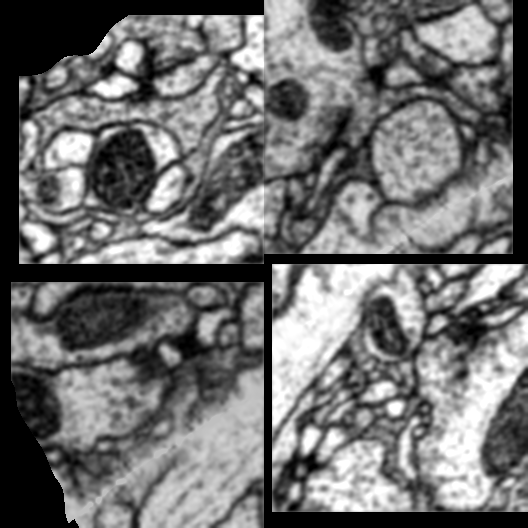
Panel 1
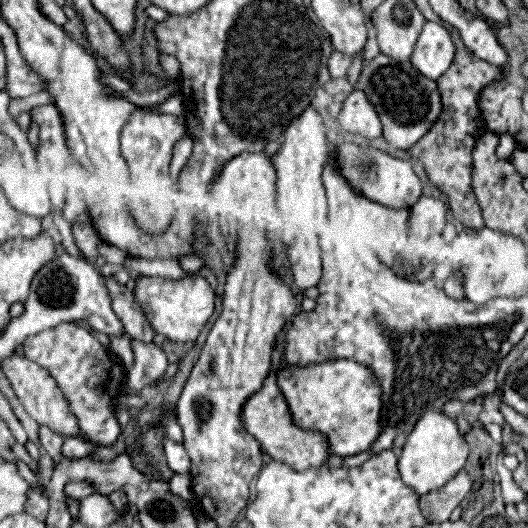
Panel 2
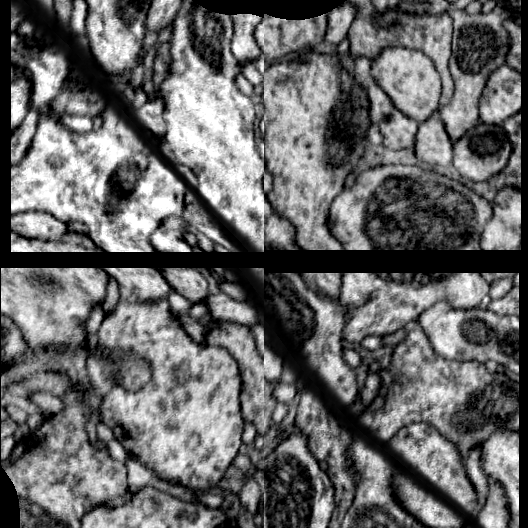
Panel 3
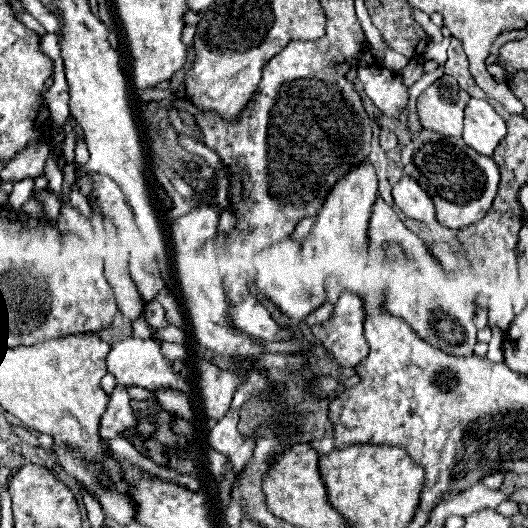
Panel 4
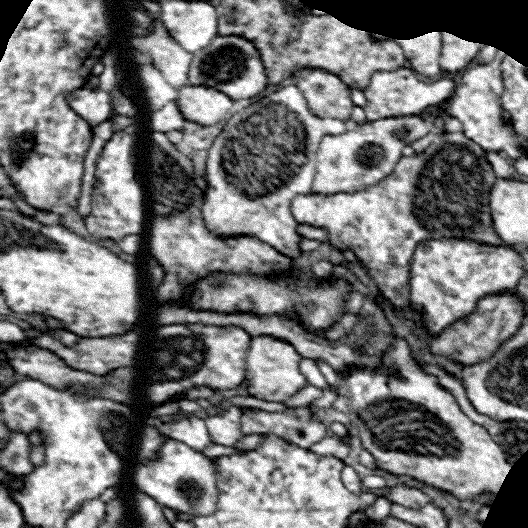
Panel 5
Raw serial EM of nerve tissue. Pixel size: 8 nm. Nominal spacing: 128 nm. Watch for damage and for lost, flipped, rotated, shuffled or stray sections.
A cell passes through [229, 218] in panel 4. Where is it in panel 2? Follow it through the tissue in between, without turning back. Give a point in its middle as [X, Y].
[183, 151]

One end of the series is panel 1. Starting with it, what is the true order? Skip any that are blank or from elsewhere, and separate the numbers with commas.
1, 4, 2, 5, 3

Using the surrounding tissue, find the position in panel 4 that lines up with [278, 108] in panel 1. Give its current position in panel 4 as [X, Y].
[440, 368]

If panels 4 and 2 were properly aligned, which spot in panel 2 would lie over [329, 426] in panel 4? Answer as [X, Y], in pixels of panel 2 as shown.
[283, 347]

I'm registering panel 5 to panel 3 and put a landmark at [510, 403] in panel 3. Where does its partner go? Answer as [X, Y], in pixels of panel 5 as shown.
[456, 162]

